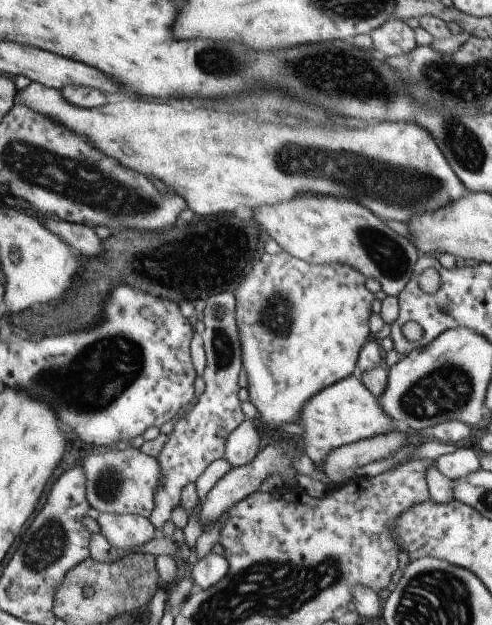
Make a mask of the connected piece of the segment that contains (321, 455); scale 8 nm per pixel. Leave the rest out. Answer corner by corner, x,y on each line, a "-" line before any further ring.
356,375
345,377
344,379
322,389
320,393
316,393
302,409
300,413
300,421
298,421
303,429
299,436
302,443
303,451
317,465
317,475
322,483
326,485
328,491
332,491
334,486
331,479
322,471
321,462
331,452
343,445
362,441
362,439
370,439
375,435
384,435
388,431
397,431
392,425
392,419
388,419
388,413
382,409
382,405
378,403
378,398
374,397

